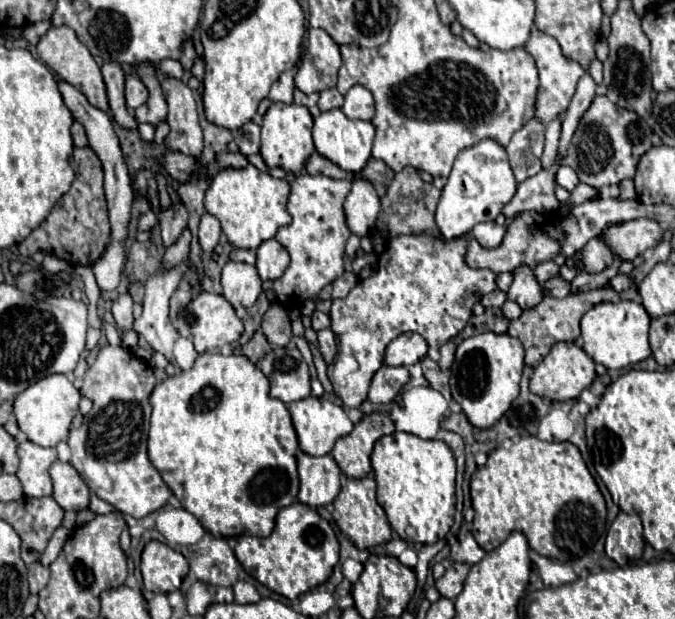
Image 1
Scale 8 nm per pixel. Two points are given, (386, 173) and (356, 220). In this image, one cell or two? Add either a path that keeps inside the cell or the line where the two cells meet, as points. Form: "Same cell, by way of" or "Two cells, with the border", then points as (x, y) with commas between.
Two cells, with the border (354, 177), (356, 179), (367, 179), (375, 187), (375, 190), (377, 191), (377, 194), (380, 197)

